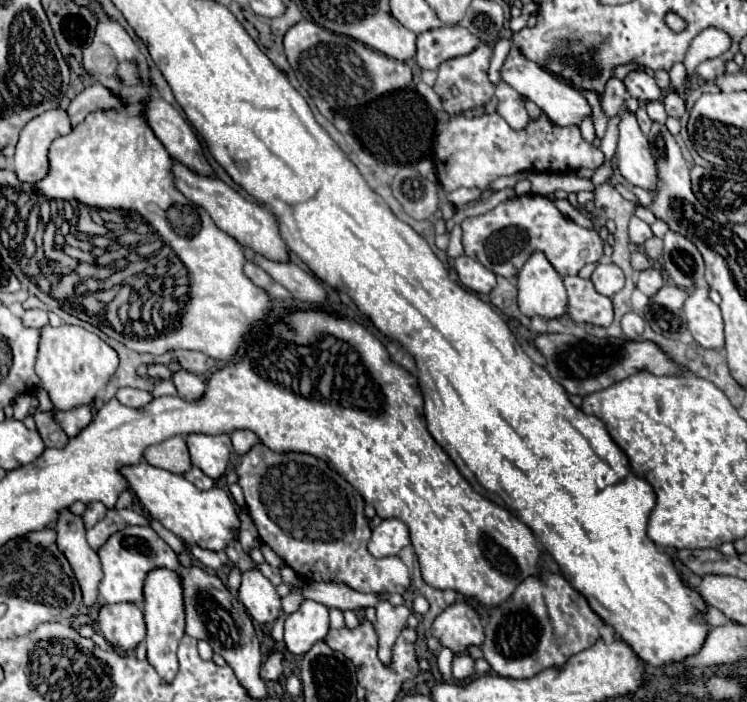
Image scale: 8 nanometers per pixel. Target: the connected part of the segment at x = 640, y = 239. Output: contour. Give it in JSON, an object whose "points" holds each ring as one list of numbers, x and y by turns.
{"points":[[632,217,630,219,630,241,634,245,642,245,646,239,652,237,652,229,648,223,644,223,642,219,638,217]]}

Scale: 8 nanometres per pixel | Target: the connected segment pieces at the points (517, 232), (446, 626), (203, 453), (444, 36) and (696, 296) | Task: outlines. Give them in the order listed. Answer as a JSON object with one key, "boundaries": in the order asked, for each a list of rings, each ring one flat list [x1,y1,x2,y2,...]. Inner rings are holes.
{"boundaries":[[[542,195,512,197,480,217,464,219,462,231,464,231,462,233,464,255,472,257,474,261,480,261,486,269,506,279,516,277,522,265,528,261,528,257,536,251,542,251,562,277,578,275,578,271,586,263,598,263,604,257,600,235,594,229,588,231,576,225,572,219,564,217,552,205,552,201,548,201],[488,239,490,243,486,247]],[[454,603,440,613,430,629,432,637,454,655,468,655,468,647,484,643,484,629,478,613,468,603]],[[194,433,186,437,186,443,190,449,192,465,202,469,214,481,218,481,226,473,230,461,230,449,232,449,232,441,228,435]],[[440,27,418,35,416,61,422,69,438,69,440,63,468,55,480,45,480,37,472,37,464,27]],[[698,287,684,303,688,329,694,341,706,349,724,347,724,321,720,307,708,297,708,287]]]}

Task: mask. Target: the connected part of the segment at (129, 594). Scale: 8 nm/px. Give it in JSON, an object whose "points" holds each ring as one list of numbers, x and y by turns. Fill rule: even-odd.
{"points":[[136,525,126,527,118,533,114,533,98,553,102,567,104,567,104,579,100,583,100,595,106,603,142,603,144,601,144,579,152,569,166,567,166,569,178,569,178,557,170,549,168,543,164,543,150,527]]}

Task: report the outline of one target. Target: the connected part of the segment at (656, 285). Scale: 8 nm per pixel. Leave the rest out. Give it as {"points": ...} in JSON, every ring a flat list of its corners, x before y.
{"points":[[646,269,646,271,640,271,640,279,638,279,638,289,642,293,646,293,648,297,656,295,658,289,664,285,664,279,660,275,660,271,656,269]]}

